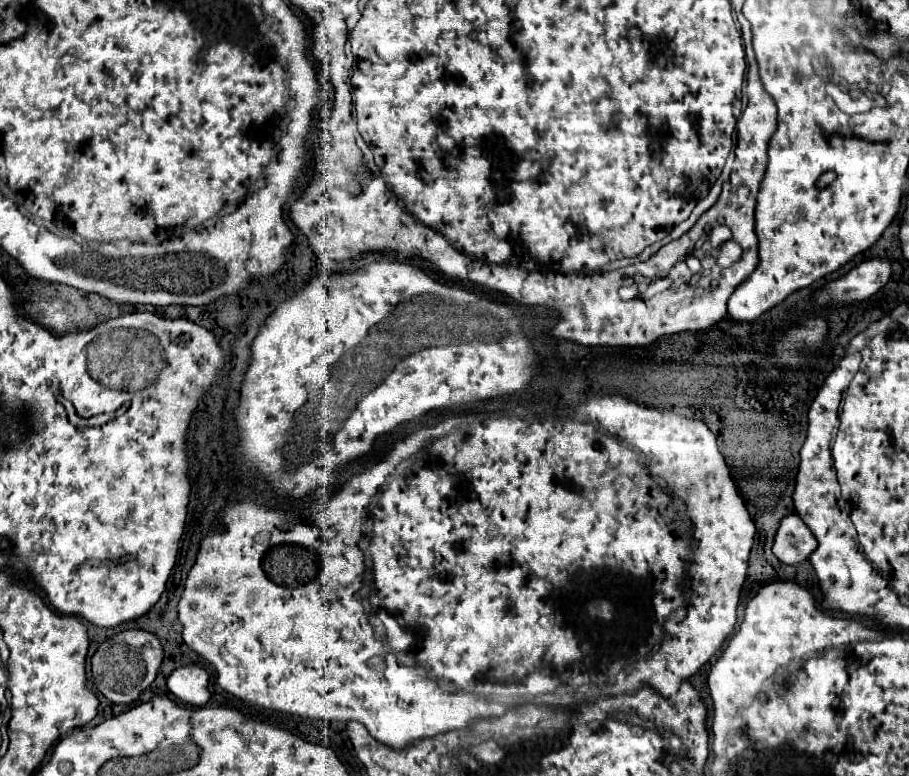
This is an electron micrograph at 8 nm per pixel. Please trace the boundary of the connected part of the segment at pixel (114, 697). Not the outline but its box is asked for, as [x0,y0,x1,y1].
[92,629,162,705]

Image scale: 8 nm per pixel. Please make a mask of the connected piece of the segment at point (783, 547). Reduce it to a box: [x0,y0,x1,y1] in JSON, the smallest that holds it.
[774,515,818,565]

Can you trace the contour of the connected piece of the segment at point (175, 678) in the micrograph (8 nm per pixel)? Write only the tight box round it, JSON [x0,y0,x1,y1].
[166,665,210,707]

